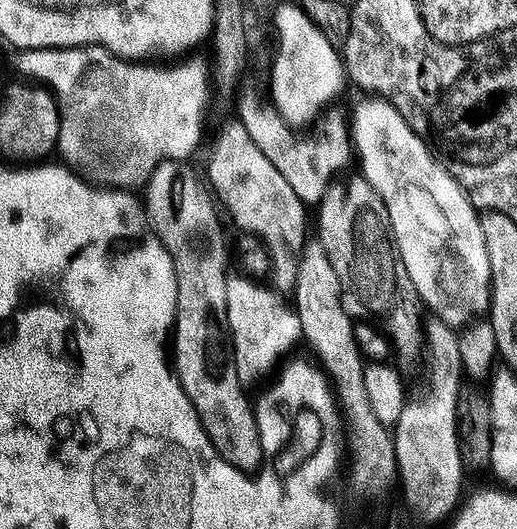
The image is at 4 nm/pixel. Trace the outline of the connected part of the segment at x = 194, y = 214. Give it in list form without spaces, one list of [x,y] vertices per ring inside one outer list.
[[[164,160],[149,175],[144,185],[143,207],[149,227],[167,250],[173,263],[173,282],[175,285],[175,311],[171,316],[171,364],[181,388],[187,394],[203,430],[215,450],[231,466],[252,473],[263,463],[261,439],[257,420],[253,416],[253,404],[245,397],[246,389],[236,374],[233,361],[233,348],[230,344],[227,322],[227,271],[225,272],[225,240],[221,237],[221,220],[217,217],[218,205],[207,187],[206,181],[197,177],[189,162]]]

